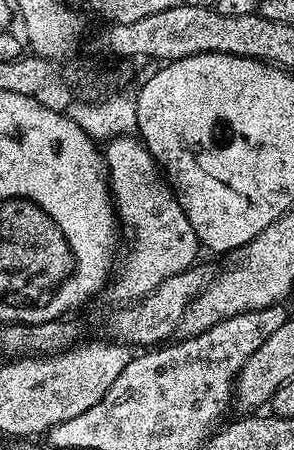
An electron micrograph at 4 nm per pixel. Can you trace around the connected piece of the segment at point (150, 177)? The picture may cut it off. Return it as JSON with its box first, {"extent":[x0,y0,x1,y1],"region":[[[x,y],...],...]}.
{"extent":[103,137,199,304],"region":[[[140,137],[109,139],[104,143],[103,157],[105,168],[109,172],[109,192],[113,208],[117,211],[120,225],[129,226],[129,251],[116,267],[111,290],[113,286],[114,296],[122,298],[122,303],[129,304],[147,297],[152,290],[159,288],[159,284],[163,284],[163,280],[193,267],[198,261],[199,243],[195,236],[195,228],[191,228],[191,220],[187,220],[172,186]]]}

